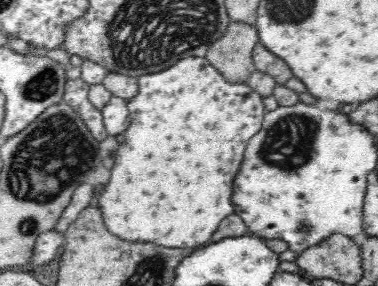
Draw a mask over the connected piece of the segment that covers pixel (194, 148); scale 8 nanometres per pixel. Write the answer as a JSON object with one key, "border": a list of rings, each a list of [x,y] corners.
{"border":[[[195,57],[179,59],[173,66],[167,67],[167,70],[156,72],[155,74],[144,74],[138,79],[139,92],[128,101],[130,110],[130,123],[125,132],[125,141],[119,143],[119,150],[115,156],[115,164],[111,168],[111,180],[105,184],[101,196],[94,204],[99,204],[103,222],[107,230],[123,240],[141,240],[141,242],[155,242],[157,246],[165,248],[183,248],[192,251],[204,247],[209,239],[217,230],[224,218],[233,214],[233,204],[231,204],[231,194],[233,194],[233,178],[243,162],[243,150],[247,148],[247,142],[251,136],[255,136],[261,130],[265,114],[263,107],[263,97],[253,91],[248,83],[229,83],[225,77],[207,61],[207,57]]]}

